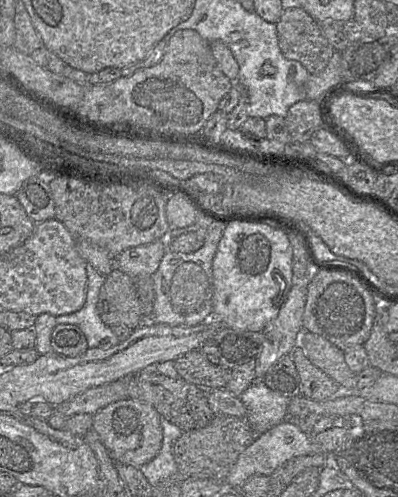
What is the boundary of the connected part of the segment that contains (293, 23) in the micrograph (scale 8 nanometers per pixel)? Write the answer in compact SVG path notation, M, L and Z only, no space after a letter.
M301 7L284 9L276 23L279 48L288 60L300 62L310 74L323 71L336 51L323 35L321 24Z

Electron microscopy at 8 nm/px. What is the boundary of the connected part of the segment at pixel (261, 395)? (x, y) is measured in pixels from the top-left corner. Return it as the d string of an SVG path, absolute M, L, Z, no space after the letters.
M262 381L250 385L240 399L247 409L247 422L256 435L288 418L290 399L274 393Z

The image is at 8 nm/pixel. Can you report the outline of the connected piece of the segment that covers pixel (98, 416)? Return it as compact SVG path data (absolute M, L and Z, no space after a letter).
M132 398L113 402L95 413L92 429L99 435L114 462L135 468L153 460L162 447L163 429L159 413L150 404Z

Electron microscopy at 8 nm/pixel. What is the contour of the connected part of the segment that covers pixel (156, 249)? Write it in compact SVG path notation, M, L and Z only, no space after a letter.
M161 240L126 249L115 259L118 268L131 278L151 277L158 269L166 247Z

